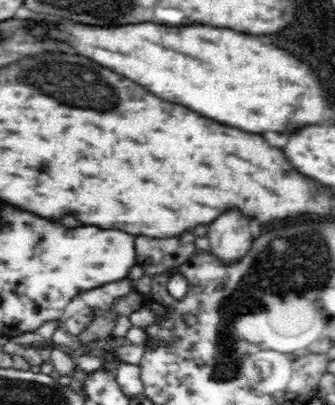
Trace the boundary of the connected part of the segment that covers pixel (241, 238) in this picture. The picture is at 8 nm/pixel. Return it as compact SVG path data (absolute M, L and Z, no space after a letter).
M237 208L227 210L227 214L219 216L209 224L209 249L219 256L223 263L238 261L237 256L247 252L247 244L251 244L251 232L261 228L255 218L243 216Z

